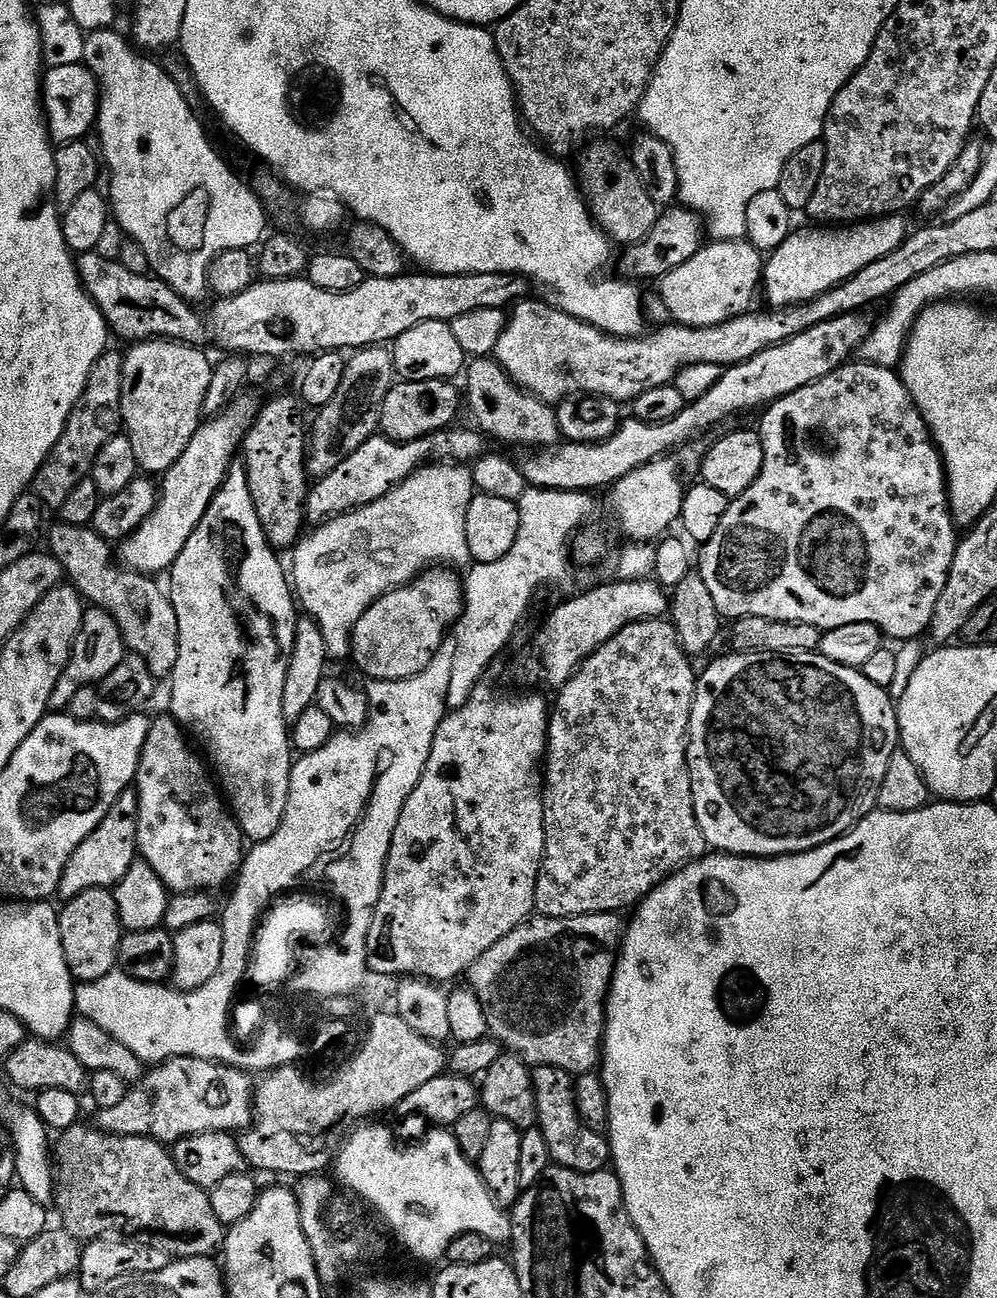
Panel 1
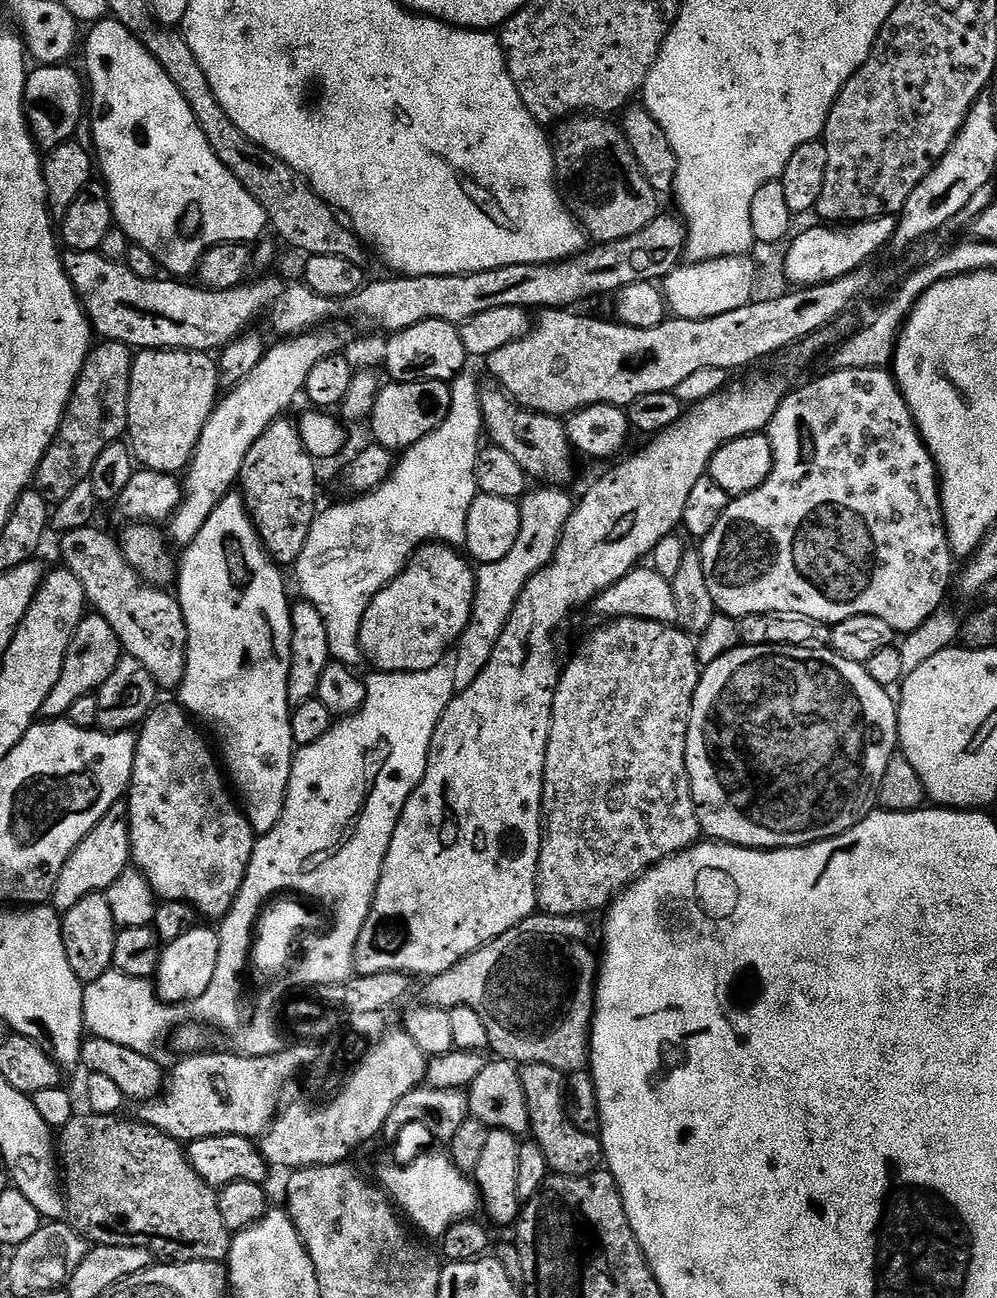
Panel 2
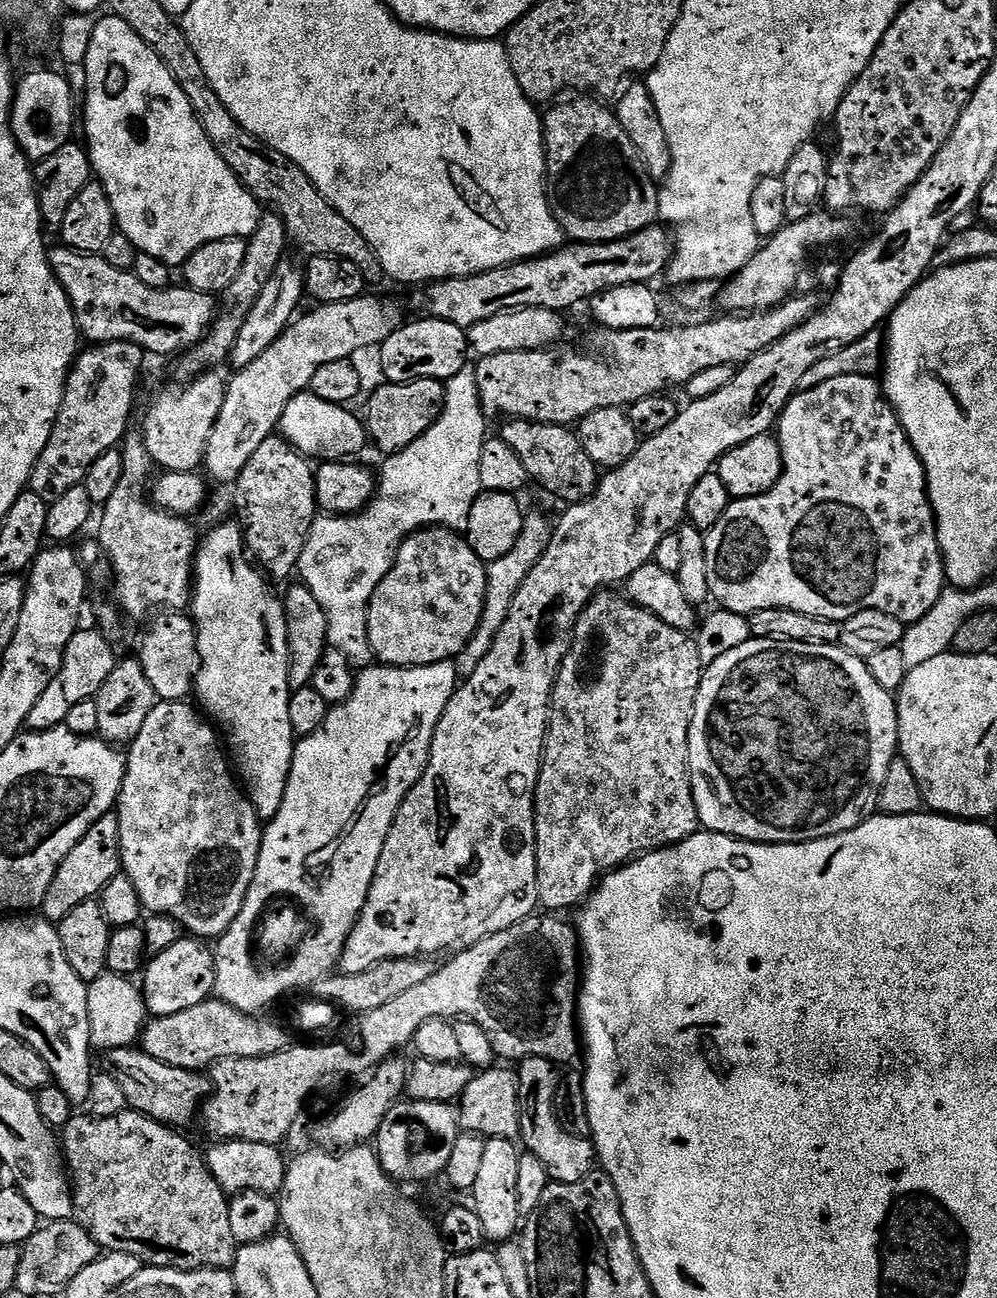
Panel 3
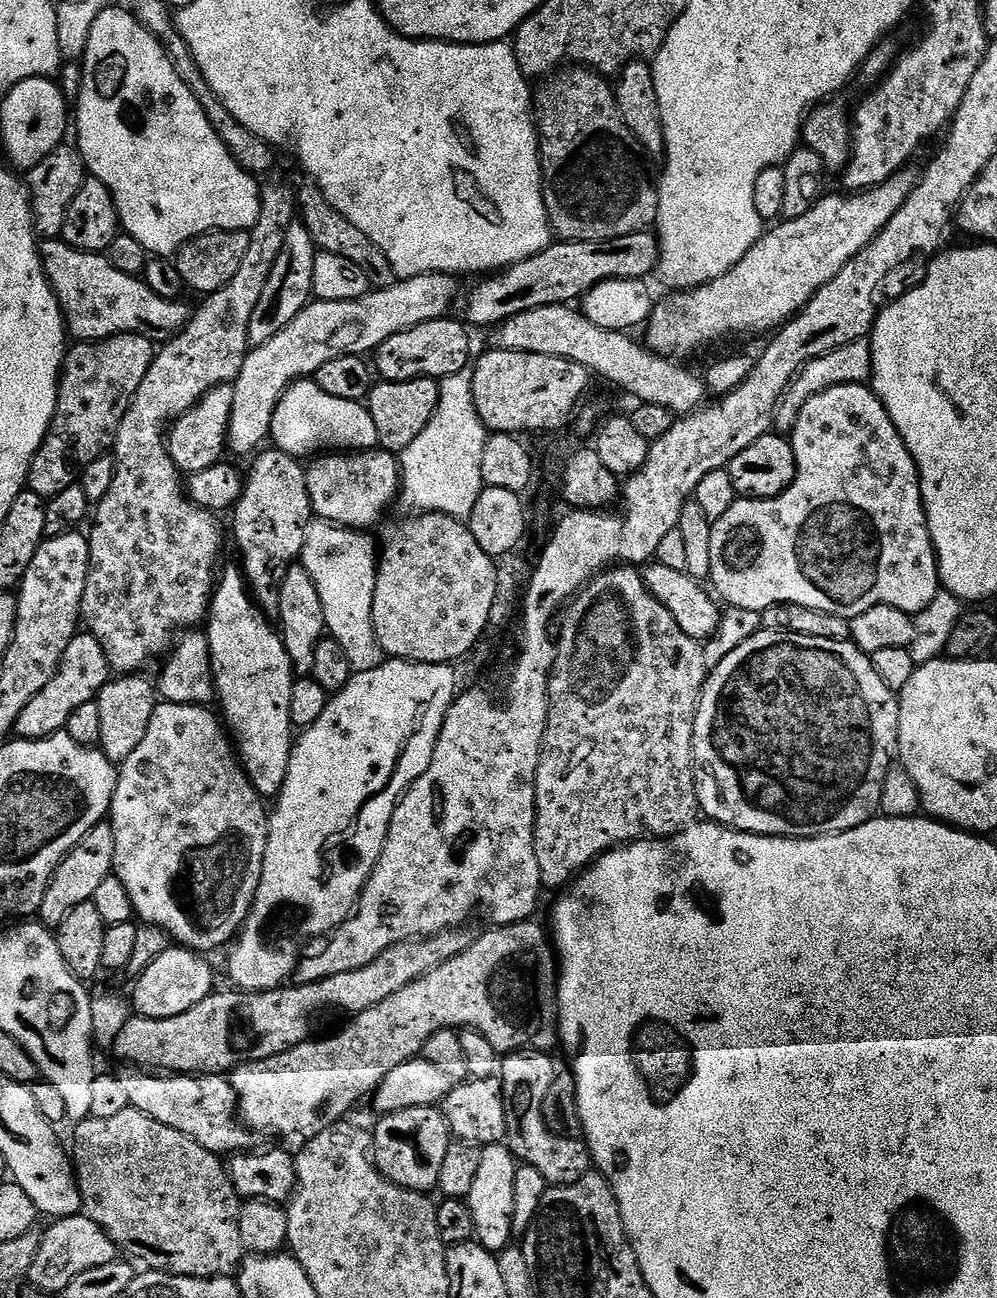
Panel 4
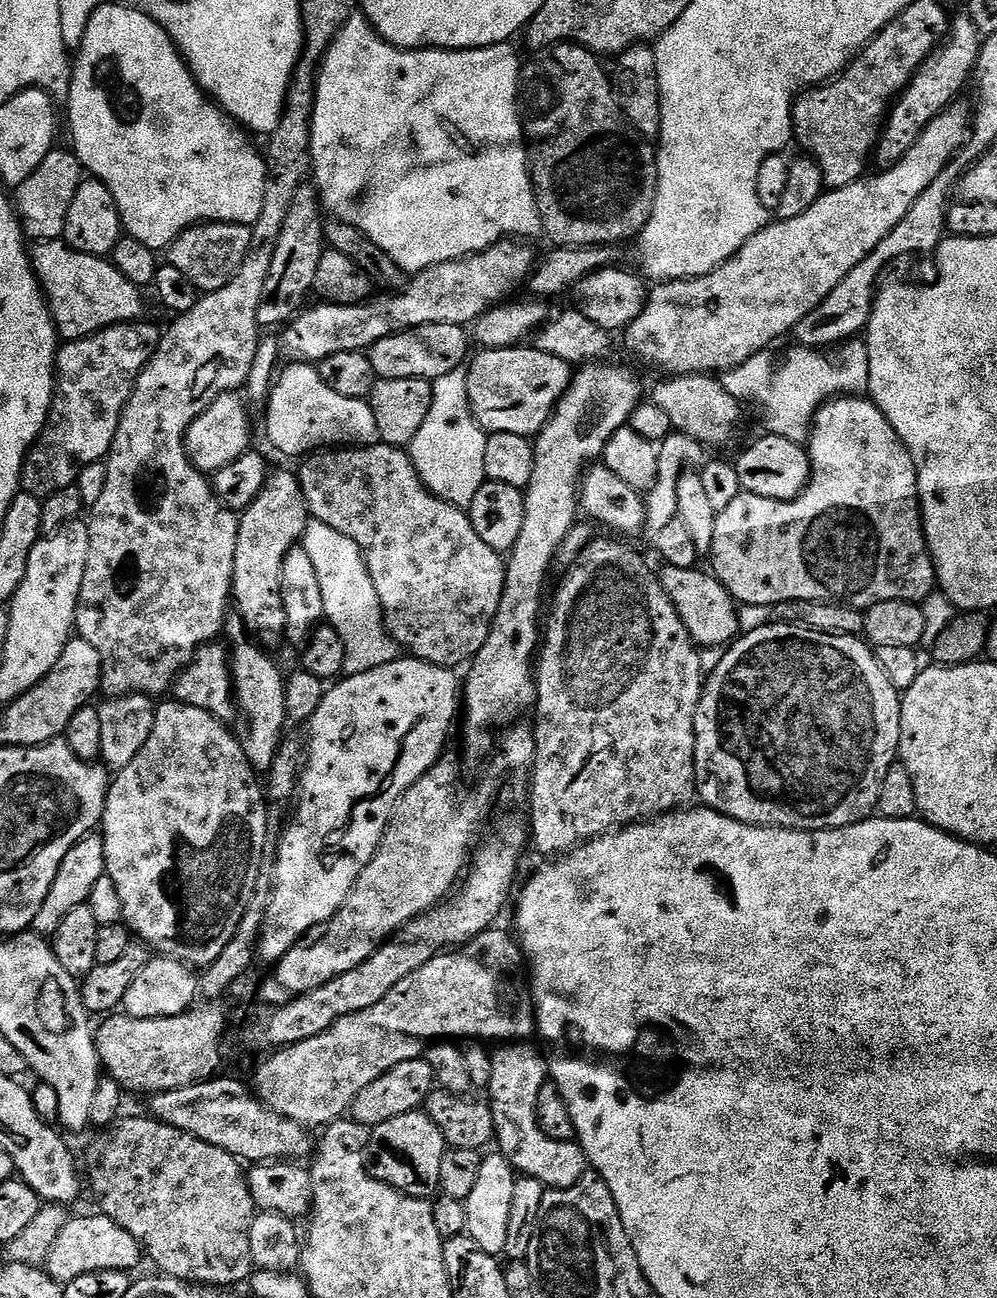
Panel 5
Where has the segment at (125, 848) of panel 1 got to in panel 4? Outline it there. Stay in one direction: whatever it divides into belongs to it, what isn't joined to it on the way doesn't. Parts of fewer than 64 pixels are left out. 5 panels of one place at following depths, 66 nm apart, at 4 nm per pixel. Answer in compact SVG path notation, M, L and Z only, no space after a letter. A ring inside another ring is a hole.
M111 823L95 824L62 858L58 870L50 878L50 886L46 886L46 894L42 898L42 906L38 913L39 923L49 930L60 927L62 918L74 910L74 906L82 906L82 902L92 900L98 886L108 876L113 875L114 866L114 830Z

